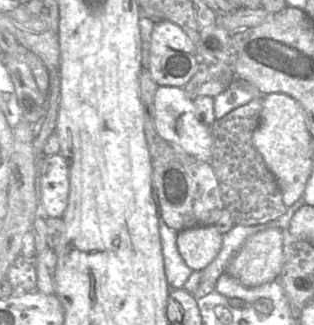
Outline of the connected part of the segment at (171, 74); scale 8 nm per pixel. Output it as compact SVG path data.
M168 20L155 21L151 38L149 71L159 86L183 88L196 73L199 64L197 46L180 26Z

